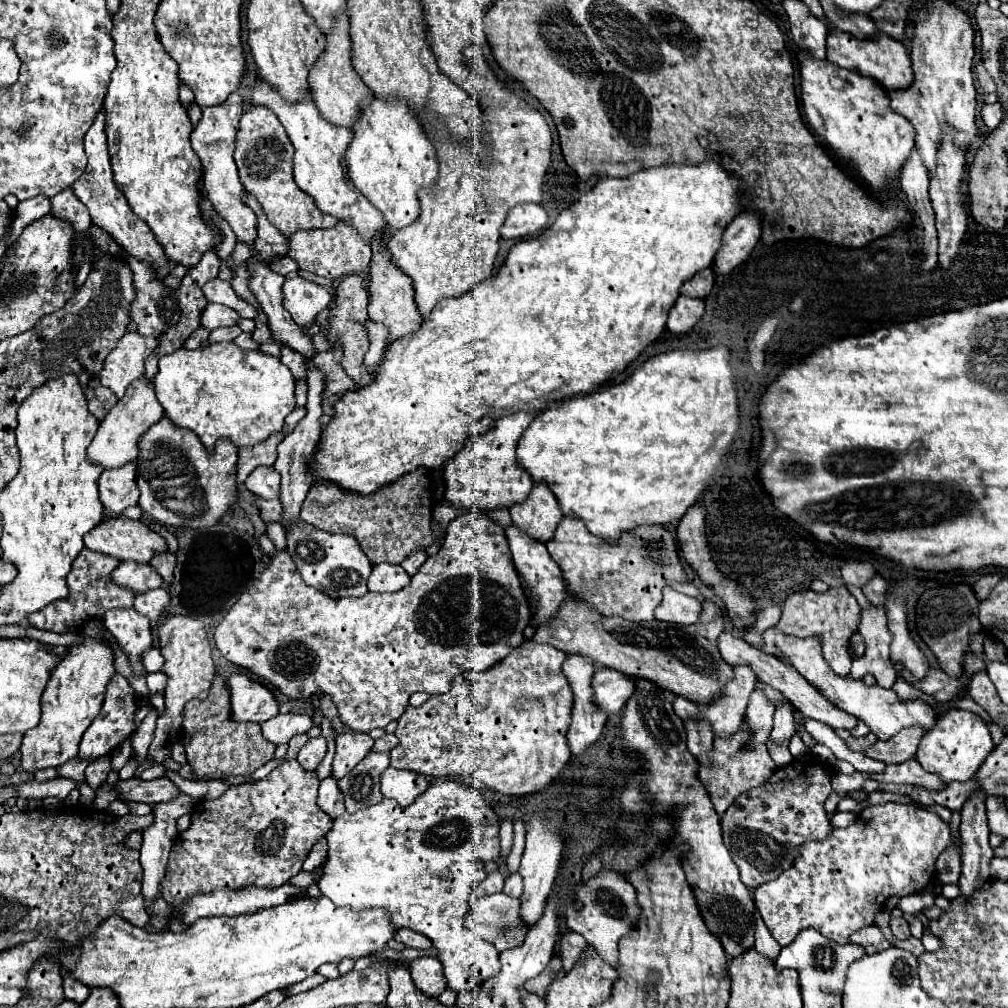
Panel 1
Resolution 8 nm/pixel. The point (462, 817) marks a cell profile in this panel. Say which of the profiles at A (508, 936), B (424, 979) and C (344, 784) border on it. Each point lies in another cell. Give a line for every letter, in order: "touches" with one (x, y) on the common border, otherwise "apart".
A: touches (476, 934)
B: touches (443, 971)
C: touches (365, 808)

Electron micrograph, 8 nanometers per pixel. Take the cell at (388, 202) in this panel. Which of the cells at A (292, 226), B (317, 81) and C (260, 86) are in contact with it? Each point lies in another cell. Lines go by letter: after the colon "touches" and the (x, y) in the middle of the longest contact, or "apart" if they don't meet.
A: apart
B: touches (360, 108)
C: touches (359, 188)

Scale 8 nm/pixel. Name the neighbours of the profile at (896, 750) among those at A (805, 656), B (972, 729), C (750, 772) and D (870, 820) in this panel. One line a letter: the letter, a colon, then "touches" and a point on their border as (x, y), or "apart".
A: touches (902, 728)
B: touches (918, 744)
C: apart
D: apart

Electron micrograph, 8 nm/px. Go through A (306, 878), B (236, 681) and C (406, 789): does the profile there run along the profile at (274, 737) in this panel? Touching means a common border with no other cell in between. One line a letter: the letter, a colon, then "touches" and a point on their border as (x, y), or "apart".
A: apart
B: touches (270, 718)
C: apart

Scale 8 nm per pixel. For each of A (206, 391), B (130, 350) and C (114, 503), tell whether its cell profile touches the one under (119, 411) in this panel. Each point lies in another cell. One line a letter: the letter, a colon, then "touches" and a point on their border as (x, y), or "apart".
A: touches (157, 397)
B: touches (129, 384)
C: touches (118, 467)

